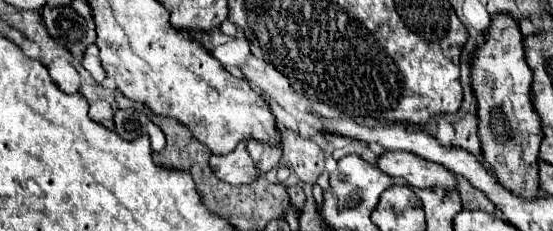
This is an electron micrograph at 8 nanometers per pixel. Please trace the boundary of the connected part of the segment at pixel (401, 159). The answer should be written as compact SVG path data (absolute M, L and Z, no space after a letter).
M387 151L377 161L379 169L391 177L403 177L411 187L445 187L457 191L455 175L443 165L435 165L409 151Z

